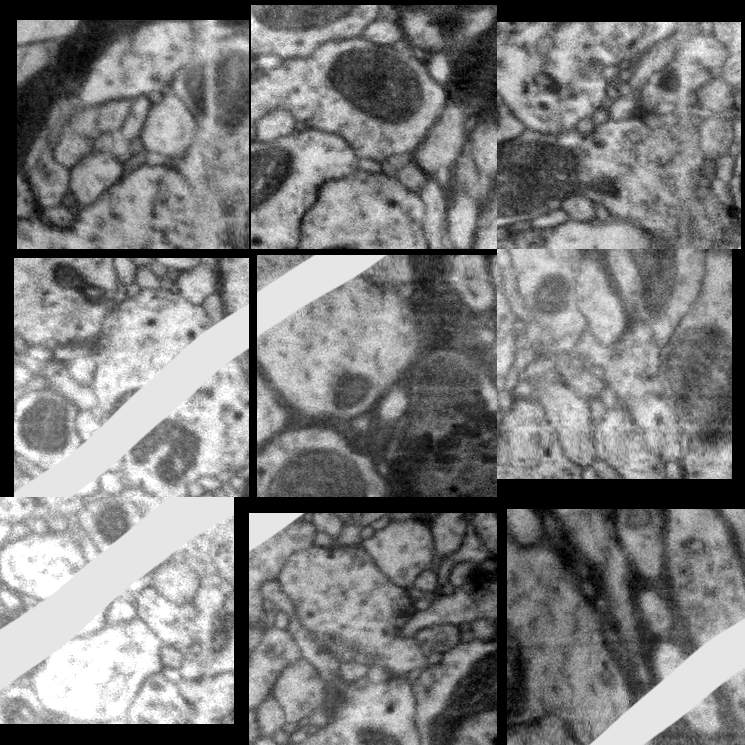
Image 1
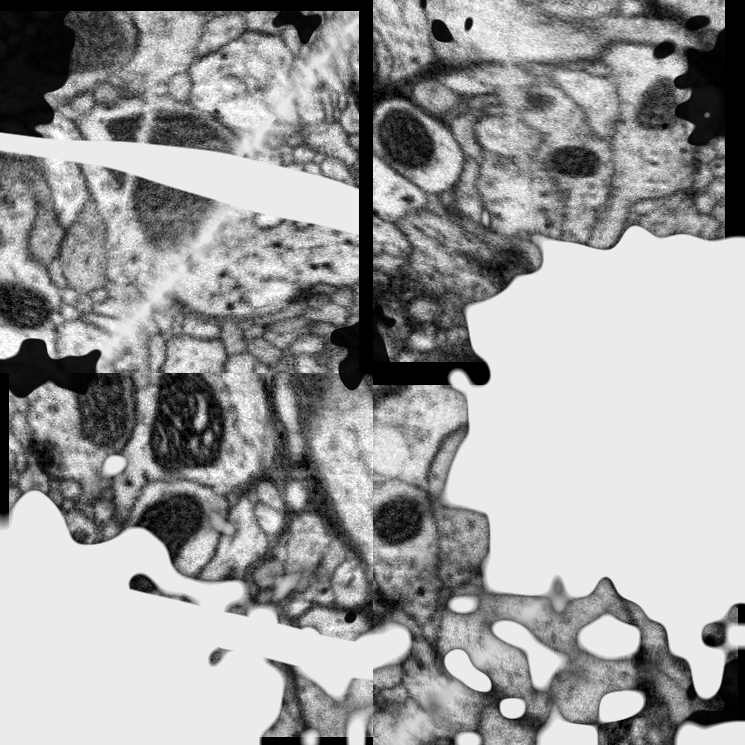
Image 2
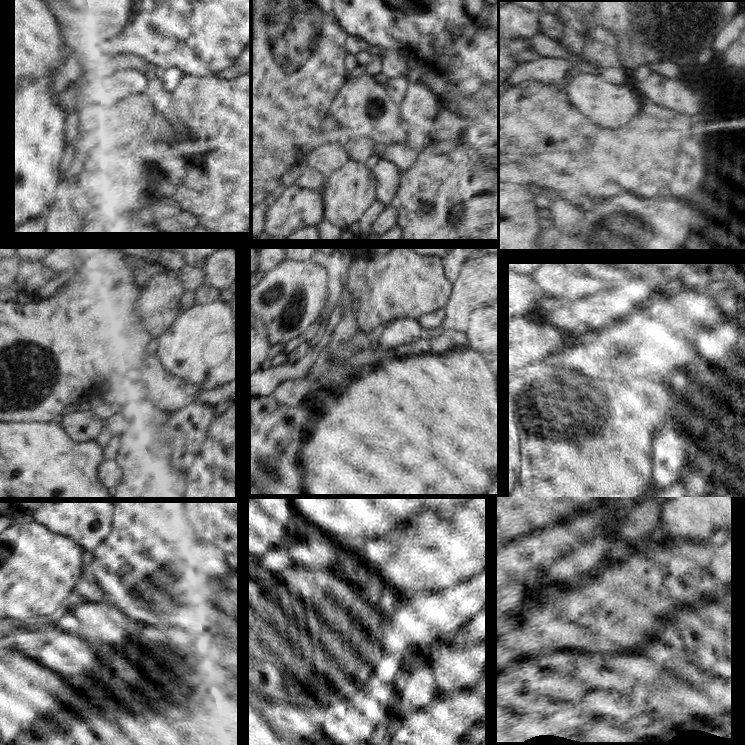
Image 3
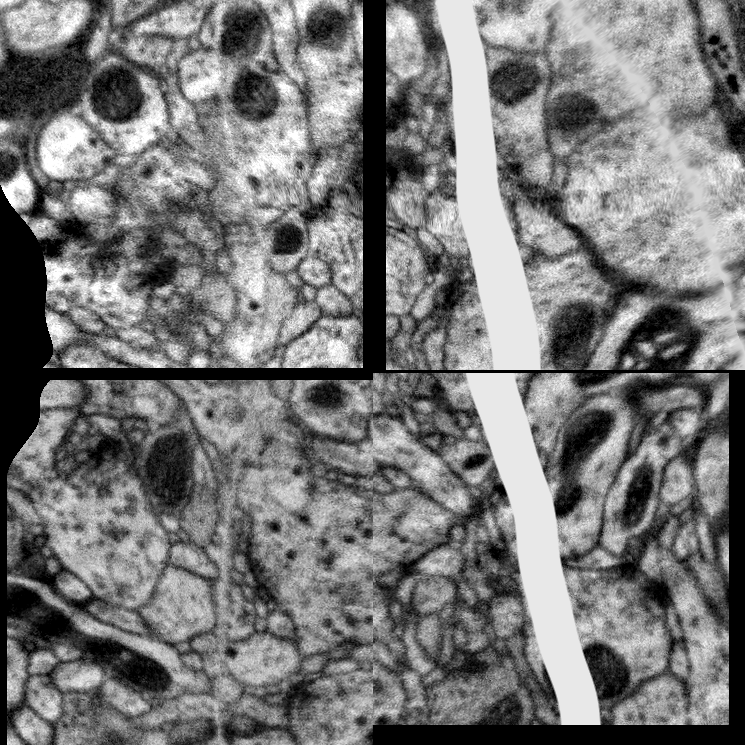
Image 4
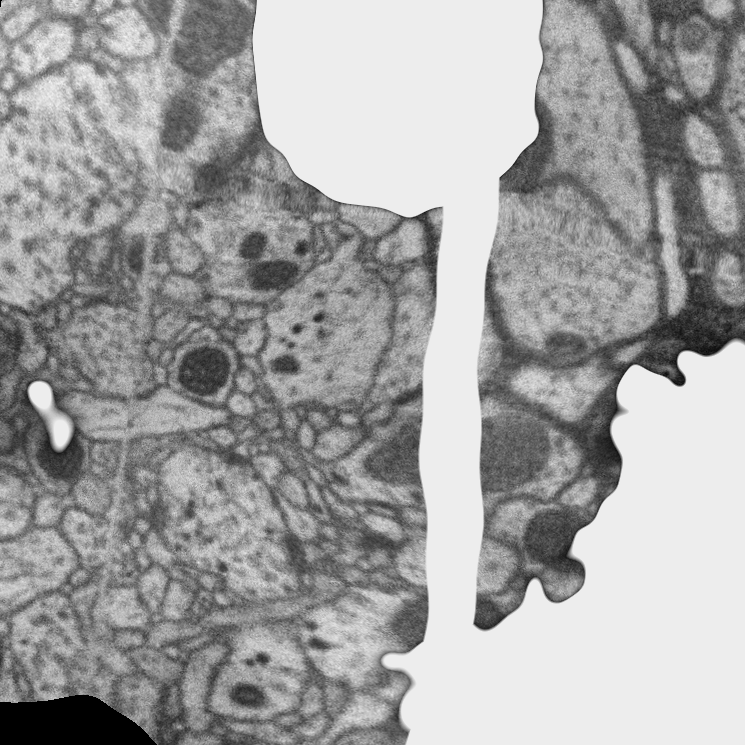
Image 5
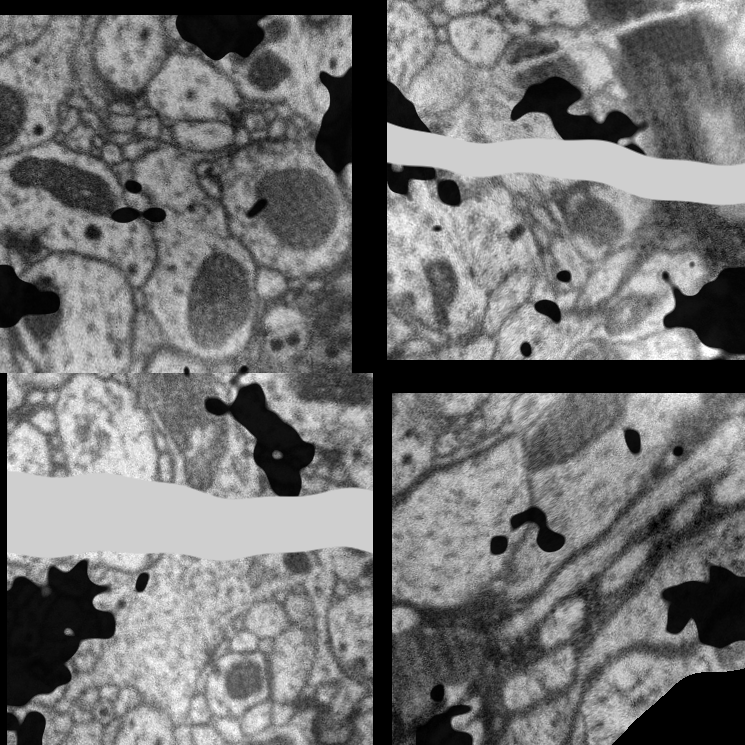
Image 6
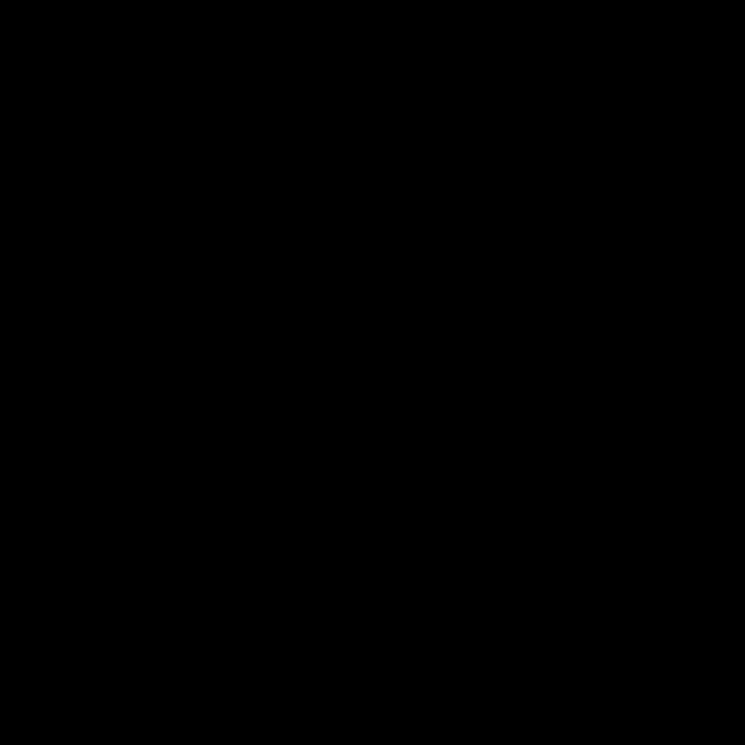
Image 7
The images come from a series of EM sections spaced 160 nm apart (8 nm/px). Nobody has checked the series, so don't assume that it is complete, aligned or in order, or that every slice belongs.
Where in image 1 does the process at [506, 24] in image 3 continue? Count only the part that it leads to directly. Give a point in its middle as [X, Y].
[91, 178]

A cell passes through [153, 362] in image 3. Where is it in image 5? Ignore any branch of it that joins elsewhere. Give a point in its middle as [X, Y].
[337, 441]

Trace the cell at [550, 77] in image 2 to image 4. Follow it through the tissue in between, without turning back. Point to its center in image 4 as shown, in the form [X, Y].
[276, 5]

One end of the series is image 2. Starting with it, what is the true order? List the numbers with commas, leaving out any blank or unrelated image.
2, 4, 5, 1, 6, 3

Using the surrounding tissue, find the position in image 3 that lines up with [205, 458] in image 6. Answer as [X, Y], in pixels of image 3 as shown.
[294, 49]

